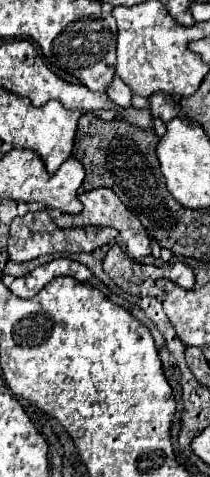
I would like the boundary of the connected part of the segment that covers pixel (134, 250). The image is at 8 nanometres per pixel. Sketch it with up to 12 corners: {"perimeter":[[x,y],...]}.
{"perimeter":[[111,188],[79,194],[83,212],[61,214],[59,228],[117,228],[127,254],[151,254],[139,218]]}

